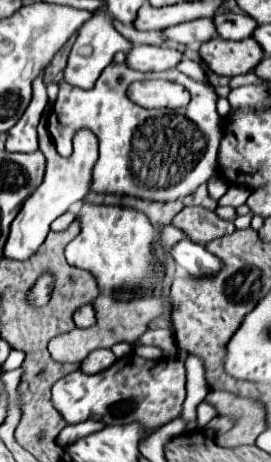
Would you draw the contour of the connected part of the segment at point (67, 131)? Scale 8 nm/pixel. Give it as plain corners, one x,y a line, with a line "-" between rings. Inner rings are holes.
110,63
102,71
102,75
98,77
92,89
82,91
80,87
70,87
66,81
62,81
58,99
48,117
48,133
56,145
56,151
62,157
70,157
72,139
80,129
90,129
100,145
100,159
92,171
92,191
98,193
120,193
120,195
136,195
152,201
174,201
190,195
192,191
198,189
198,185
206,183
212,175
218,173
216,169
218,169
218,145
222,139
222,117
216,111
216,93
212,87
192,81
178,69
168,69
166,73
142,73
142,71
134,71
126,63
-
158,77
184,85
192,95
188,107
178,109
178,115
172,109
142,109
128,99
126,91
130,83
140,79
158,79

